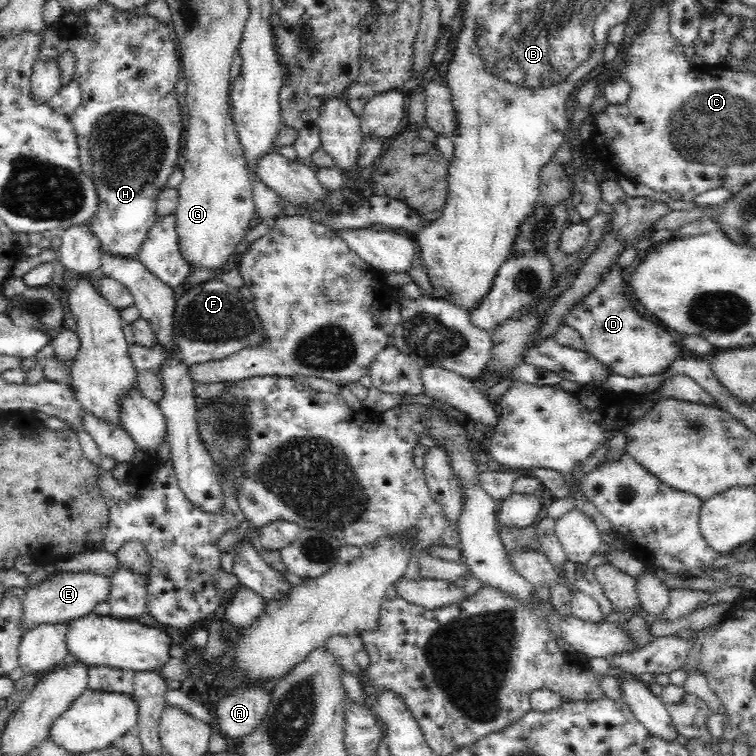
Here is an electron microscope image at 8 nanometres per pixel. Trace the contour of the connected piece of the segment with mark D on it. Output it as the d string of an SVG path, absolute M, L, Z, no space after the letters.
M614 266L604 274L594 290L565 316L565 324L579 332L585 342L584 350L596 360L607 364L612 373L626 378L662 374L679 358L679 347L666 329L640 316L640 313L632 308L627 294L623 291L622 274L620 266Z

